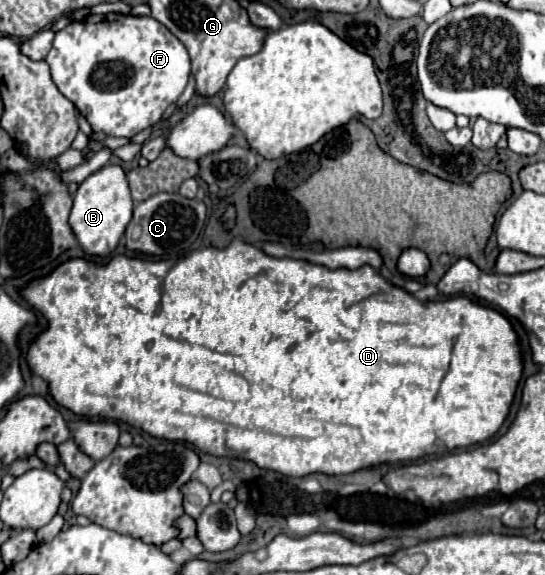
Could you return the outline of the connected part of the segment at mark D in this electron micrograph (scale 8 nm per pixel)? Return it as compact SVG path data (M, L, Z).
M235 238L227 248L203 248L203 250L193 250L189 256L181 258L165 276L165 260L145 260L145 258L131 258L131 256L123 256L123 254L117 254L113 256L111 260L107 260L105 264L97 264L93 260L87 260L87 258L69 258L67 262L59 264L51 274L47 276L41 276L41 278L33 278L27 286L19 288L19 294L23 300L27 300L45 320L47 320L47 326L31 340L29 344L29 350L27 350L27 364L31 368L33 374L41 376L47 384L49 384L49 394L53 396L53 400L65 408L69 408L71 412L79 414L79 416L91 416L91 418L105 418L105 420L119 420L119 422L125 422L133 428L139 428L155 438L167 438L167 440L173 440L173 442L189 442L193 444L195 448L199 448L201 452L205 454L213 454L213 456L221 456L221 458L239 458L239 460L249 460L249 462L255 462L259 468L267 468L267 470L273 470L273 472L281 472L285 476L309 476L309 474L315 474L315 472L321 472L321 474L327 474L327 476L339 476L339 474L351 474L351 472L357 472L361 468L375 468L375 466L381 466L381 464L397 464L397 462L413 462L413 460L419 460L423 456L431 456L431 454L445 454L445 452L453 452L457 448L467 448L467 446L473 446L473 444L481 444L489 438L493 438L499 428L503 426L505 418L509 416L509 410L511 410L511 404L513 404L513 398L515 398L515 392L517 392L517 386L519 386L519 380L521 380L521 372L523 372L523 356L521 356L521 340L511 324L511 320L497 312L495 308L489 308L489 306L481 306L473 300L469 300L467 296L451 296L449 300L435 300L435 302L421 302L421 300L415 300L407 290L399 288L399 286L393 286L387 278L383 278L373 266L365 264L357 270L349 270L349 268L337 268L337 270L331 270L327 266L321 266L321 264L313 264L313 262L307 262L307 260L295 260L295 258L275 258L275 256L269 256L263 252L263 248L259 246L253 246L249 242L243 242L241 238Z

